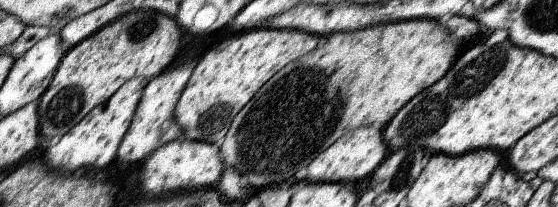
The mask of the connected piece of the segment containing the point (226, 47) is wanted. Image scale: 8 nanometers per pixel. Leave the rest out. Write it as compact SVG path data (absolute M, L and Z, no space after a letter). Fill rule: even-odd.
M268 28L236 32L236 36L223 39L219 45L209 50L194 67L186 88L178 99L175 119L182 128L182 137L195 141L216 142L220 148L236 112L240 112L252 100L252 96L272 78L272 74L276 74L276 70L282 70L289 62L312 52L322 41L323 39L317 34L310 34L303 30Z

